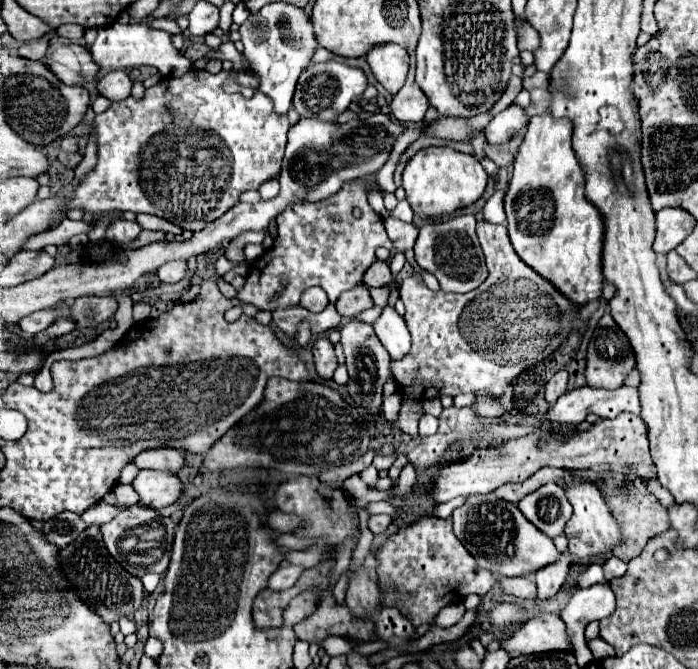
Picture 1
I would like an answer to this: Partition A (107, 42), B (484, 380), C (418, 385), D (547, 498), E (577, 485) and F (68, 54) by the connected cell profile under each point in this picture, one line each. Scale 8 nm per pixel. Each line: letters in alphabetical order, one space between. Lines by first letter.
A
B C
D
E
F

